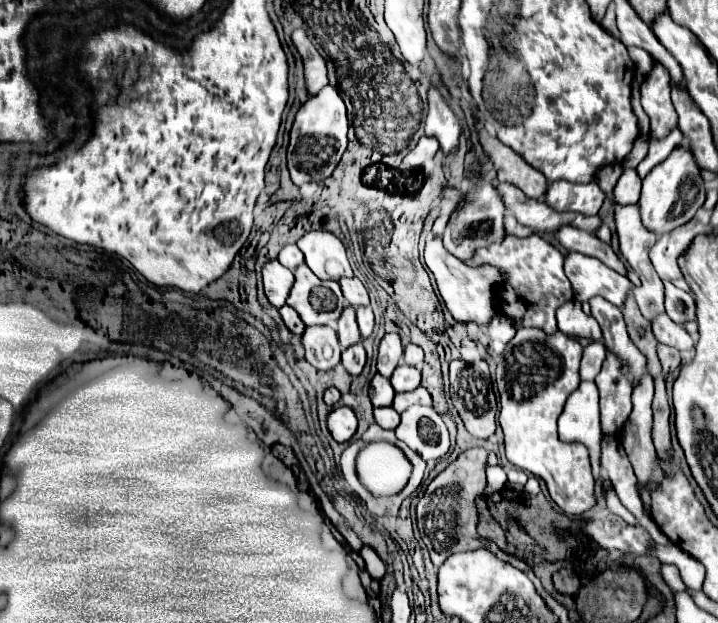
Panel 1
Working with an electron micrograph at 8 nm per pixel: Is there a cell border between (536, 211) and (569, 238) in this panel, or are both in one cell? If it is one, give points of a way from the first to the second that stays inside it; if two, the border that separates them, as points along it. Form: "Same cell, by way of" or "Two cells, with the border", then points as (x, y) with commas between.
Two cells, with the border (553, 236), (556, 233), (556, 230), (560, 229), (561, 225), (572, 225), (576, 228), (584, 229), (590, 231), (591, 233), (596, 233)

